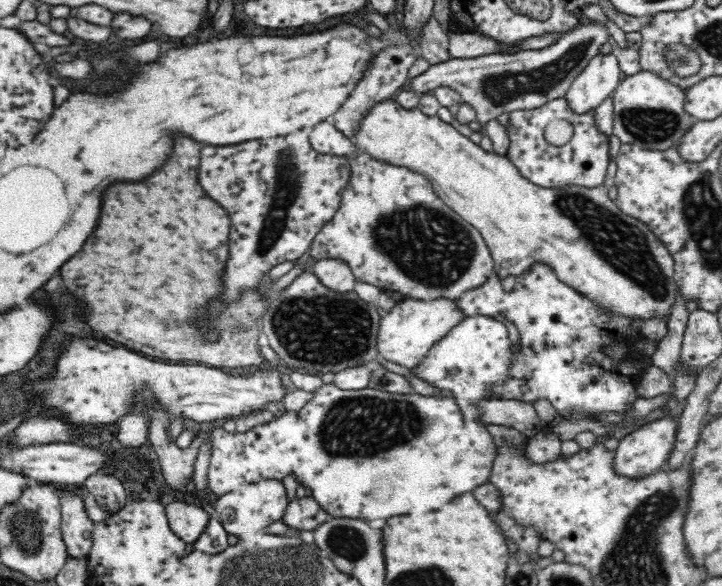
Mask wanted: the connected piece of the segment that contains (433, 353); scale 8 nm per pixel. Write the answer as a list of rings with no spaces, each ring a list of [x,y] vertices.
[[[478,315],[475,317],[465,317],[464,320],[458,322],[453,329],[448,330],[446,336],[442,336],[438,342],[434,342],[432,348],[426,358],[418,364],[418,366],[412,369],[412,373],[428,383],[437,396],[444,394],[446,391],[450,391],[450,396],[456,399],[458,407],[460,407],[460,413],[462,413],[463,420],[468,422],[482,423],[483,426],[488,426],[488,423],[484,421],[484,416],[479,409],[479,404],[482,401],[499,398],[499,396],[493,396],[491,388],[496,385],[503,385],[511,375],[511,366],[513,363],[513,352],[510,339],[508,339],[508,328],[499,320],[489,317]]]

